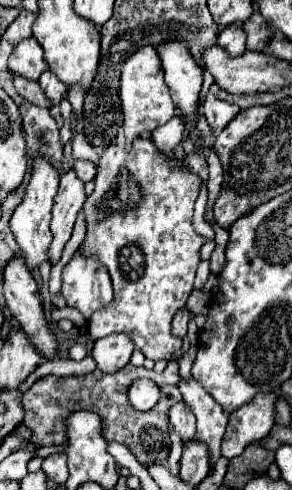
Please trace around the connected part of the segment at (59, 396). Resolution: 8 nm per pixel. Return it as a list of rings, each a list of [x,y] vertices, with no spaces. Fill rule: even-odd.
[[[131,365],[123,367],[121,371],[115,373],[103,373],[95,369],[93,373],[85,377],[55,377],[55,375],[45,375],[37,379],[27,393],[23,393],[23,425],[31,429],[31,443],[35,445],[63,445],[65,443],[65,431],[63,431],[63,417],[69,415],[69,411],[77,409],[87,409],[95,411],[103,417],[105,423],[105,439],[107,441],[117,441],[123,443],[131,449],[131,453],[137,457],[137,461],[145,467],[149,465],[163,465],[169,457],[171,451],[171,439],[169,439],[169,423],[167,415],[169,409],[181,401],[181,393],[173,385],[161,387],[161,399],[151,411],[137,411],[129,405],[127,399],[127,389],[131,383]]]

